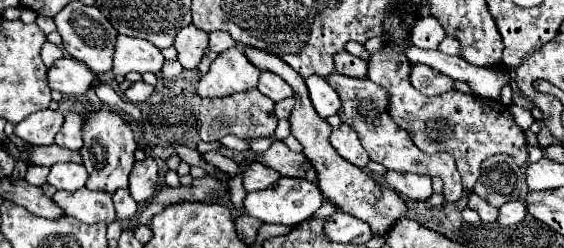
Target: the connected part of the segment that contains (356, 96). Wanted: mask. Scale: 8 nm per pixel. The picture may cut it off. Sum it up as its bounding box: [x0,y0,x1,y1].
[327,72,463,202]

